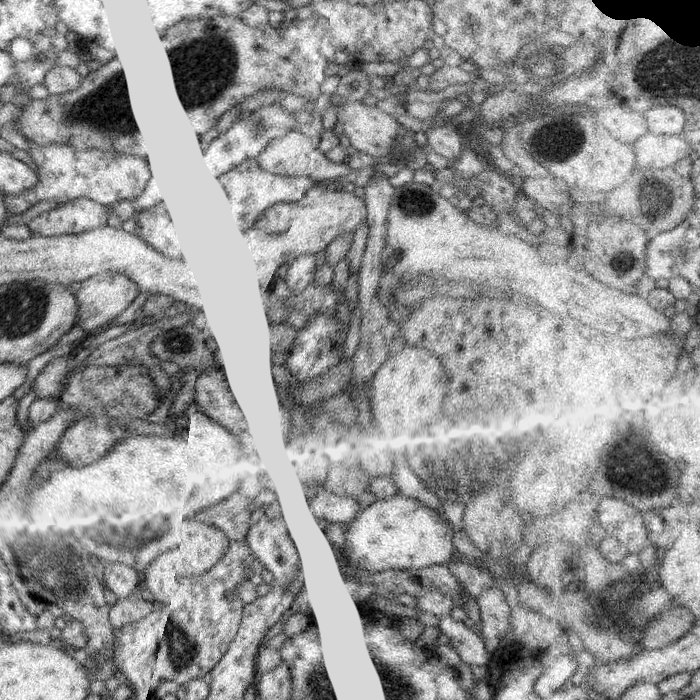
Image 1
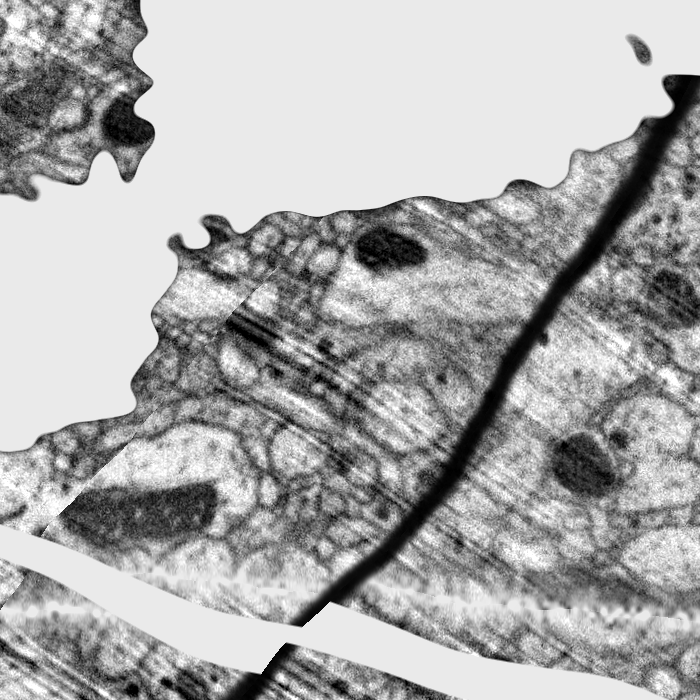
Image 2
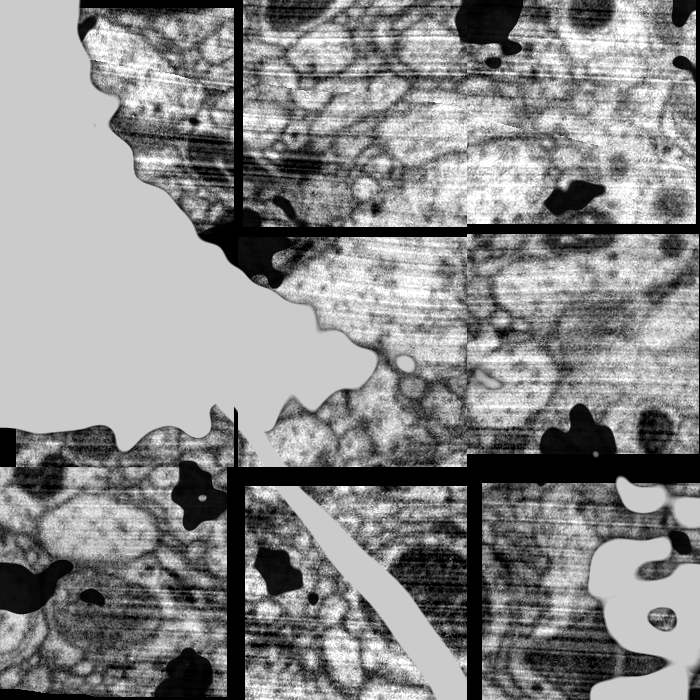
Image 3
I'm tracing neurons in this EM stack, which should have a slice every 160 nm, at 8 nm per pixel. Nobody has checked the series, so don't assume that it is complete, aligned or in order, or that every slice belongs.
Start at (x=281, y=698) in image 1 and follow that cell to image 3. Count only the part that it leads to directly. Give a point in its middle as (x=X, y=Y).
(x=340, y=653)

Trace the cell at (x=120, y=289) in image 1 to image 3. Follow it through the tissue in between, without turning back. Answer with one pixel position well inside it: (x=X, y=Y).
(x=255, y=125)

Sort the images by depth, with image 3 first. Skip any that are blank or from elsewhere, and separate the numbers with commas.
3, 1, 2

